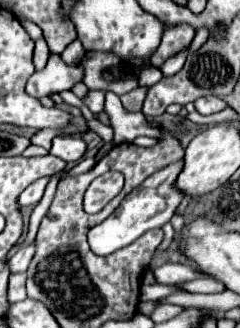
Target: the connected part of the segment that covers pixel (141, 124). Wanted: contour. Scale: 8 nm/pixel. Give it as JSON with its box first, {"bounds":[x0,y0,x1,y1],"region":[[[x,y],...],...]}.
{"bounds":[104,93,162,143],"region":[[[106,93],[106,109],[104,111],[112,121],[114,143],[132,143],[138,135],[162,139],[160,130],[150,127],[142,113],[128,113],[120,105],[120,97],[116,93]]]}

